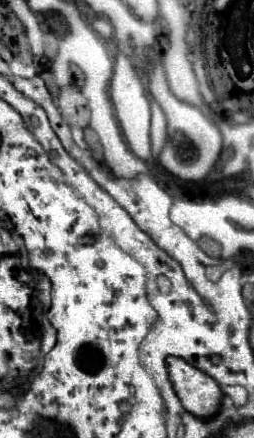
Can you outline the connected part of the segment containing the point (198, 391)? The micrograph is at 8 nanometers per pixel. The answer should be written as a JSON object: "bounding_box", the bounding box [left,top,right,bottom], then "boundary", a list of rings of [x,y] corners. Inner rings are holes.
{"bounding_box":[165,355,223,419],"boundary":[[[169,355],[165,363],[169,371],[169,381],[185,411],[205,419],[221,409],[223,391],[207,373],[173,355]]]}

